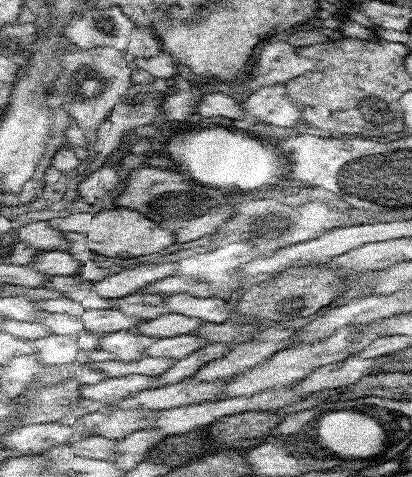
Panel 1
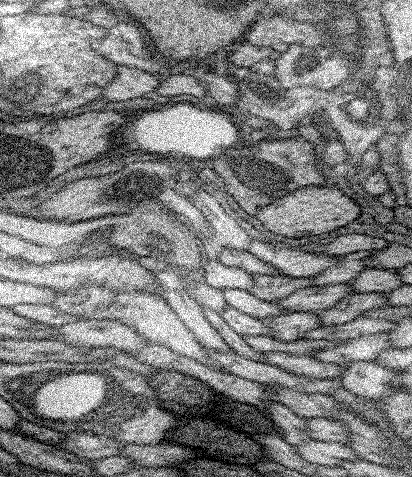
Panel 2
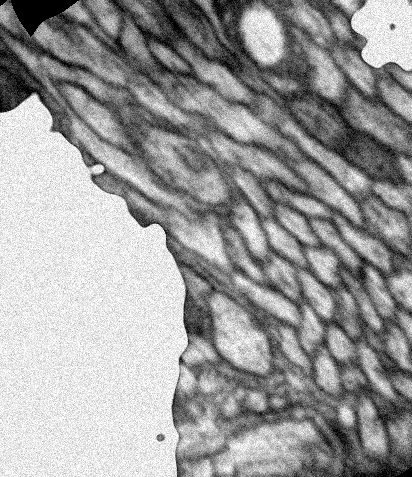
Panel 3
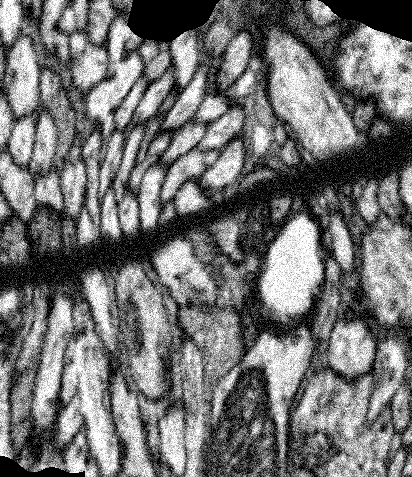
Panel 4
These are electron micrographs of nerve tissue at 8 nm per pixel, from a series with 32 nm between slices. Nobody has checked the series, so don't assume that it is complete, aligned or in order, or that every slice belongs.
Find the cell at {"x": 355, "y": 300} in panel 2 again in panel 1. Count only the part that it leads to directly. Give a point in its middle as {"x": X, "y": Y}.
{"x": 77, "y": 291}

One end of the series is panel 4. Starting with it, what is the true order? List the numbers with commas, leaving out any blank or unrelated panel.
4, 3, 1, 2

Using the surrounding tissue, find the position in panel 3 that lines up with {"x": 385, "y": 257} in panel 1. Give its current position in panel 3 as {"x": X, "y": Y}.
{"x": 101, "y": 115}

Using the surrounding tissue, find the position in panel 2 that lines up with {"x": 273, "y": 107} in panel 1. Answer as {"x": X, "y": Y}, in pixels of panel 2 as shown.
{"x": 128, "y": 84}

